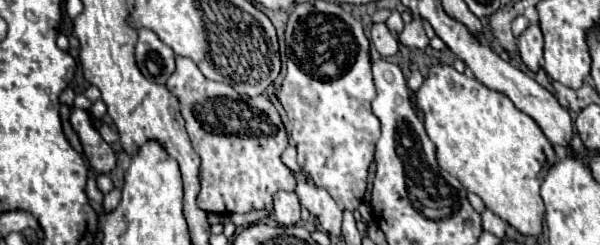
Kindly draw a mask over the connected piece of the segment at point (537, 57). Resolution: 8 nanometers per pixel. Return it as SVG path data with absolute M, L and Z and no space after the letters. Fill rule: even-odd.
M538 23L528 25L528 29L518 37L518 51L522 55L522 61L528 65L528 69L538 71L542 65L542 29Z

